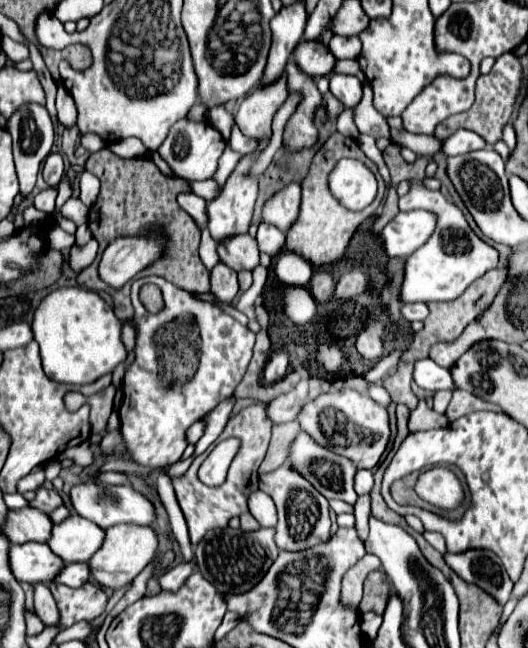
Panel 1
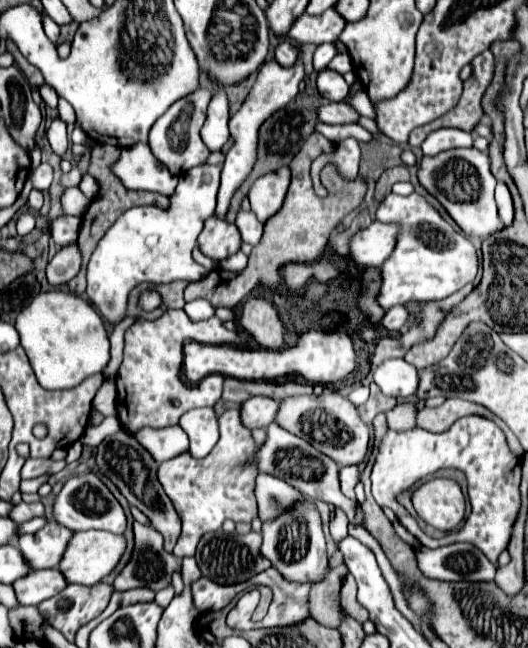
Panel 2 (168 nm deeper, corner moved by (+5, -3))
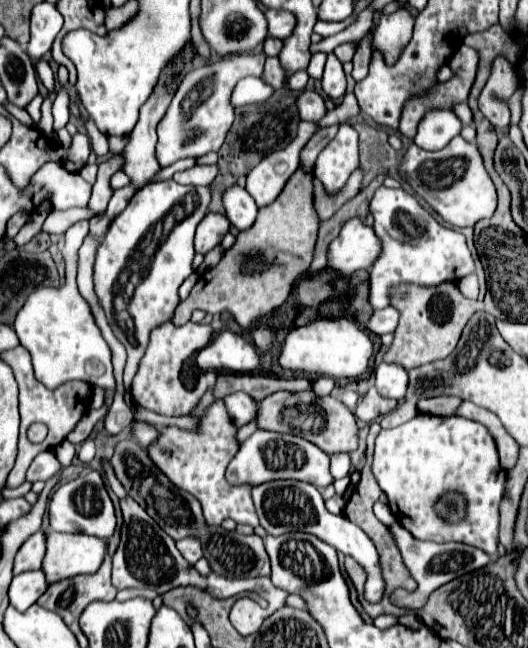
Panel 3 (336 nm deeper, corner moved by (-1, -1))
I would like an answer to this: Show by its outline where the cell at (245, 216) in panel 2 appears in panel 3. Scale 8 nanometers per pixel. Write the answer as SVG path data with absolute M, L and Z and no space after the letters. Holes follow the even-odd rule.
M232 185L222 193L222 205L228 221L236 225L240 231L252 227L252 223L256 221L258 207L250 197L250 193L240 185Z

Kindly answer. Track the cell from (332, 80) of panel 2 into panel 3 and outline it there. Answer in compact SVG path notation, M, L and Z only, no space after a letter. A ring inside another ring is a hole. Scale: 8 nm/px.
M328 53L322 77L322 89L330 99L338 99L346 91L346 75L342 71L342 63L336 59L334 53Z

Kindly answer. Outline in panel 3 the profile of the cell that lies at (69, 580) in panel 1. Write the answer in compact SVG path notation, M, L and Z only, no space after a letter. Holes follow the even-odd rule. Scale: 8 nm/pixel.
M26 571L12 579L10 583L10 605L18 611L26 611L30 605L36 603L36 599L48 589L46 577L42 571Z

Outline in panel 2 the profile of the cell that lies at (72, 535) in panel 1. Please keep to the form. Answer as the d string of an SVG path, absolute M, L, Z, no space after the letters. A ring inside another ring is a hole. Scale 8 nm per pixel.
M50 519L46 527L34 535L22 535L18 545L32 569L52 569L58 567L58 561L62 561L62 553L66 553L70 537L74 537L74 531Z

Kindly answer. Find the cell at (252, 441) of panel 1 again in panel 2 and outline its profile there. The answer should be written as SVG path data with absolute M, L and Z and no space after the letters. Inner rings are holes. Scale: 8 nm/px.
M238 407L226 409L218 421L220 441L204 459L194 459L190 453L182 453L158 467L158 481L182 521L182 533L174 547L176 557L194 555L200 537L208 531L218 531L226 519L232 519L234 523L250 523L256 515L254 481L258 477L258 467L254 465L254 457L258 453L258 443L252 439L252 431L242 425Z

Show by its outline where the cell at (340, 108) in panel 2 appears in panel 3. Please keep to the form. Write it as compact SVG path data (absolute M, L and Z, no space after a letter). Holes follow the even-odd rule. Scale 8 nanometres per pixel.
M304 89L298 95L296 107L298 107L298 115L302 121L318 121L326 113L322 97L312 89Z

